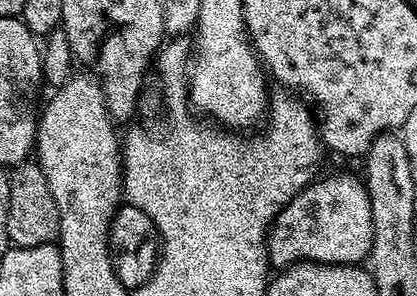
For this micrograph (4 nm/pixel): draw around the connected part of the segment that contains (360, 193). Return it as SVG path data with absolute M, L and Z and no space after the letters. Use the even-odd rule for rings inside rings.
M332 173L312 182L273 219L268 230L268 264L273 270L287 269L299 261L317 261L323 265L360 265L372 252L372 212L368 189L352 173Z

